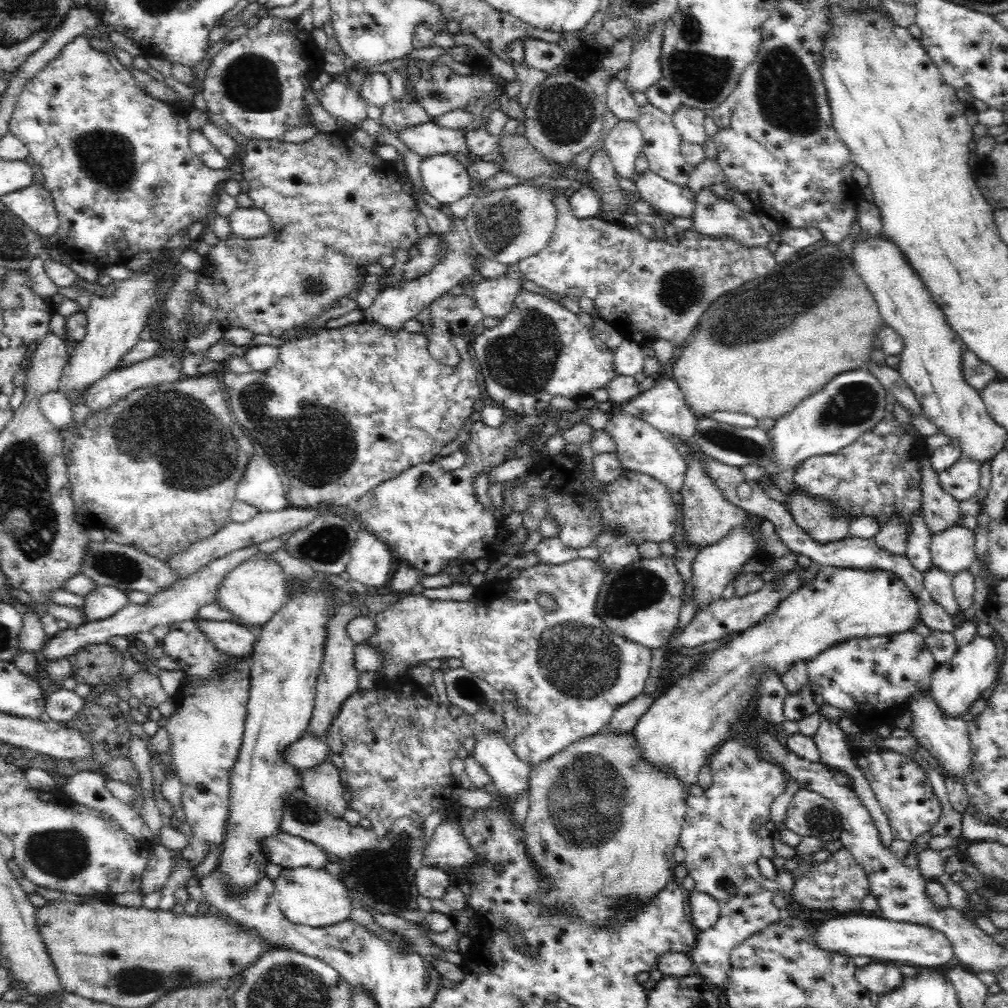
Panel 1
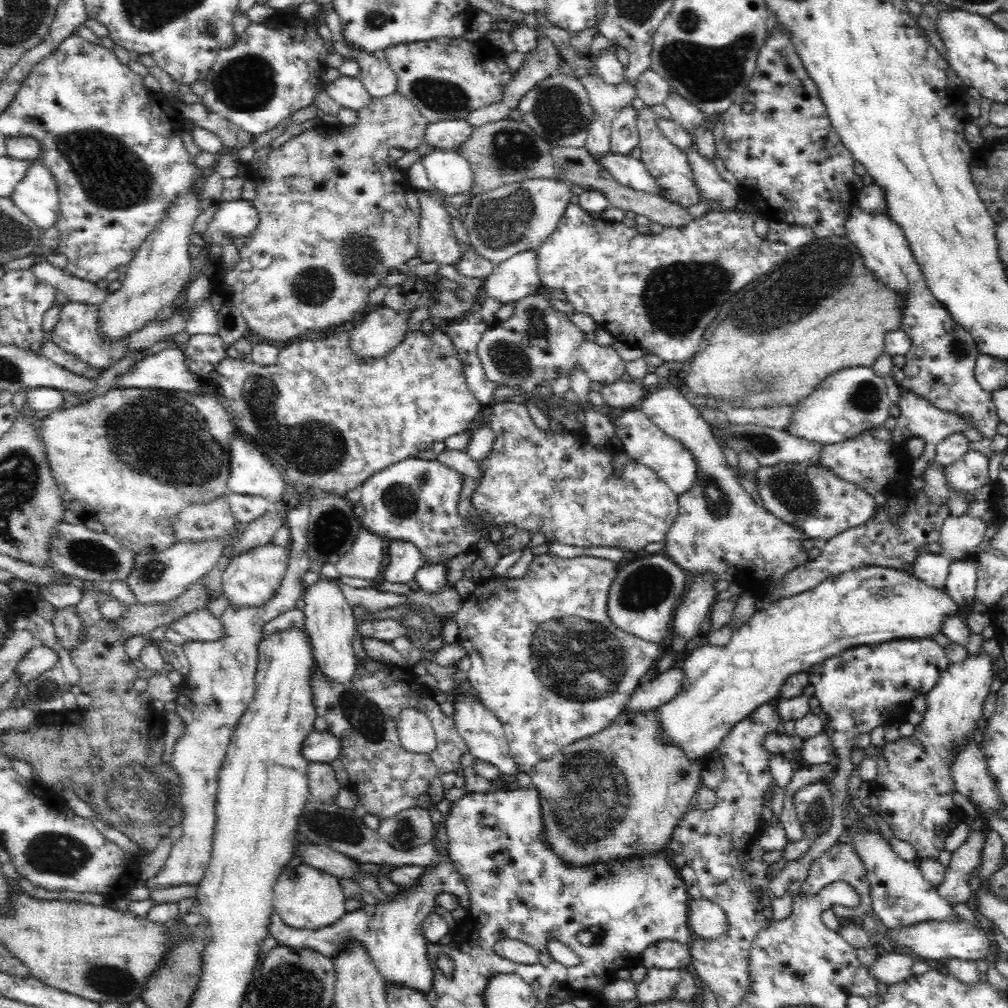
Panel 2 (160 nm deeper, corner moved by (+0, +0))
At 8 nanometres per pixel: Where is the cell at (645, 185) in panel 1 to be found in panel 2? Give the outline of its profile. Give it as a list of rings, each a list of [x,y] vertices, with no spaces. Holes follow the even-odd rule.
[[[611,152],[606,159],[602,159],[602,162],[599,160],[597,162],[622,186],[628,186],[634,190],[664,199],[664,189],[660,187],[660,183],[656,181],[654,175],[650,174],[641,160],[635,160],[629,155],[620,156]]]

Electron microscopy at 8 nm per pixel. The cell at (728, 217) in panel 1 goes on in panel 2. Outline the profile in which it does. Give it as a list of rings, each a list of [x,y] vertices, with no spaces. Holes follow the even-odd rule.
[[[697,146],[686,154],[699,190],[699,201],[708,206],[708,213],[738,213],[736,205],[742,198],[739,189],[721,177],[712,160],[700,156]]]

